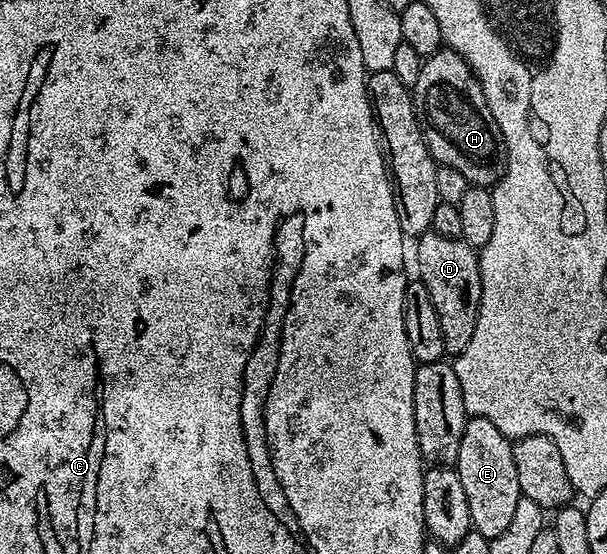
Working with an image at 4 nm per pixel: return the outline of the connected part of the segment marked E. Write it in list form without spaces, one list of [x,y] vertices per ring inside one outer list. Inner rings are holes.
[[[469,417],[463,427],[455,470],[467,494],[467,507],[471,507],[472,530],[485,538],[500,535],[507,528],[522,497],[512,455],[513,444],[495,423],[482,417]]]

